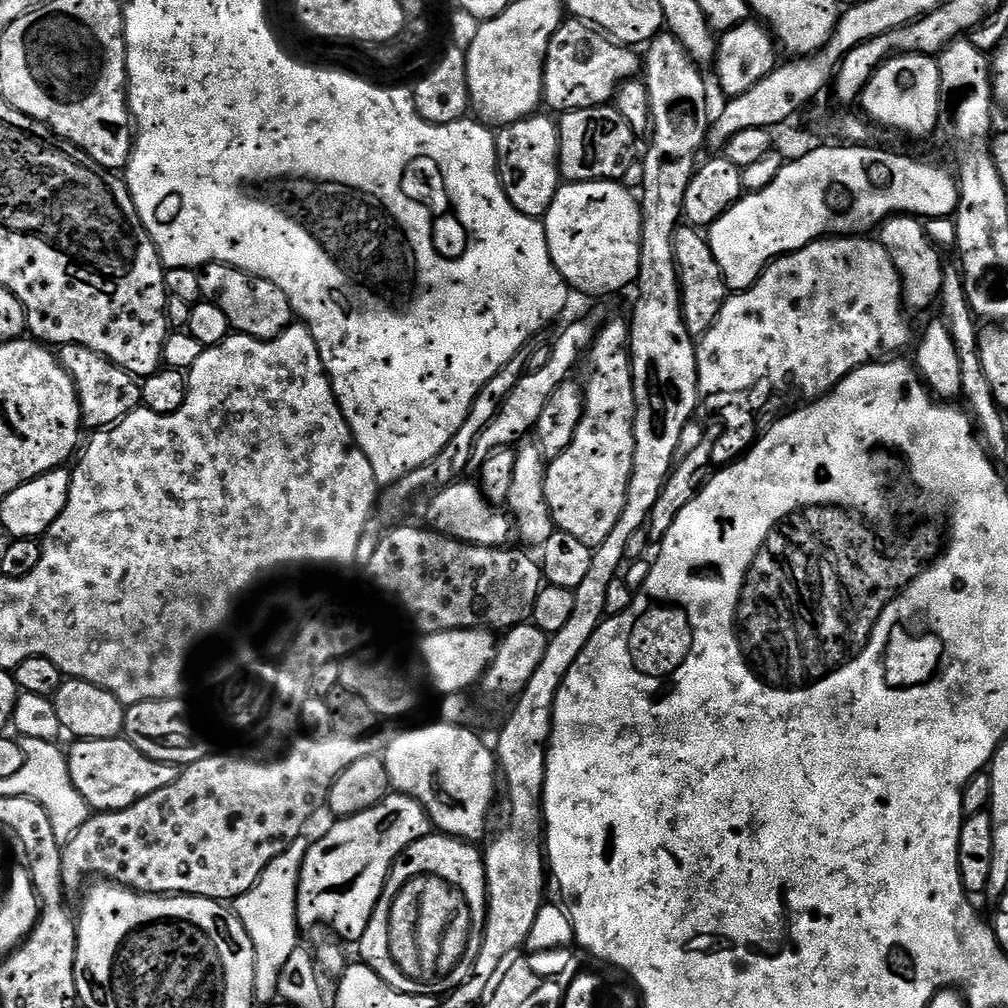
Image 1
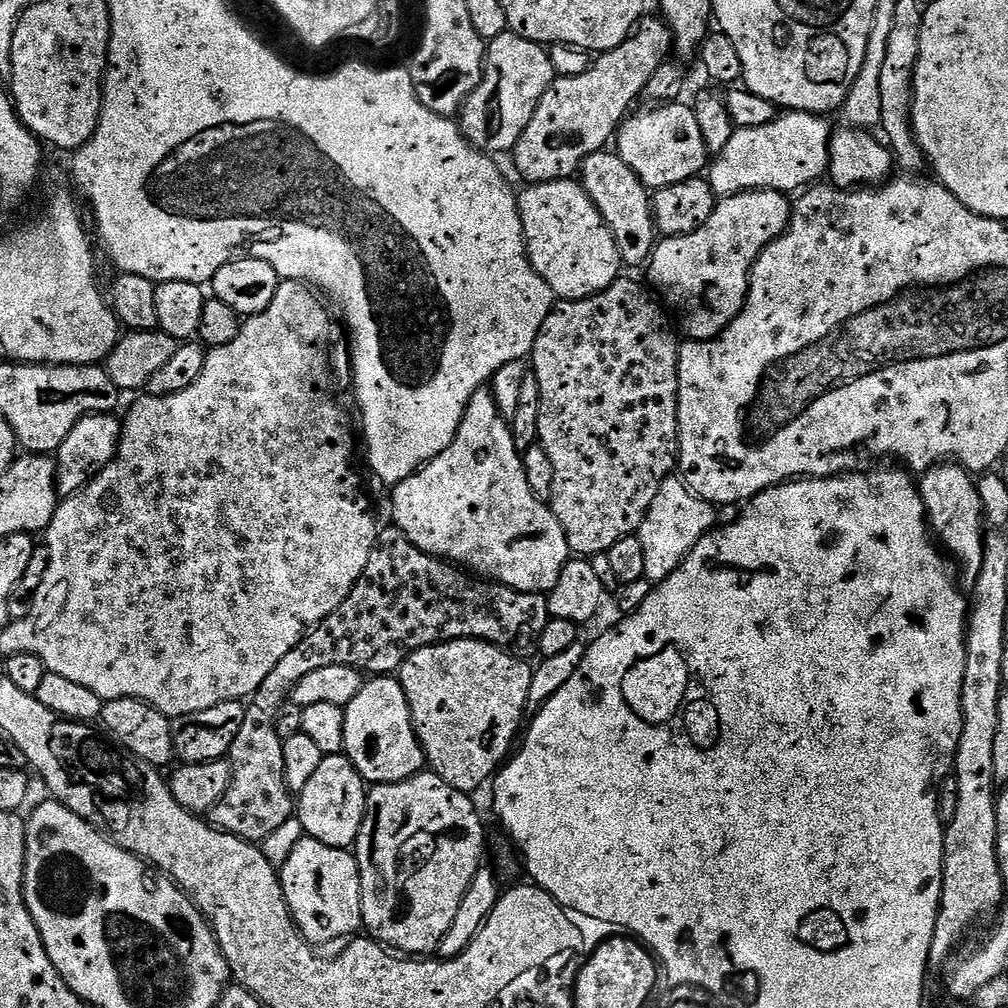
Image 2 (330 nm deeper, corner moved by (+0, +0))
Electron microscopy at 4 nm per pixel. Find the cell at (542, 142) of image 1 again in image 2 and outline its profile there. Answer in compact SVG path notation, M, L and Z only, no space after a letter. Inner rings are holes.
M641 19L622 46L599 53L586 74L557 76L550 90L542 94L530 126L522 130L510 153L524 182L545 184L575 177L590 154L605 151L613 143L620 125L633 111L632 103L643 97L650 78L654 78L673 51L671 27L663 19L648 19Z

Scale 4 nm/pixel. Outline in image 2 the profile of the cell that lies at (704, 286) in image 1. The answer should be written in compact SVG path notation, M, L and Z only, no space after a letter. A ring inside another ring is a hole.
M612 150L595 152L586 158L580 167L578 179L584 185L586 194L598 206L606 226L614 234L618 254L625 265L643 269L652 258L652 251L658 243L656 220L652 217L652 198L644 183L622 162L622 158Z

